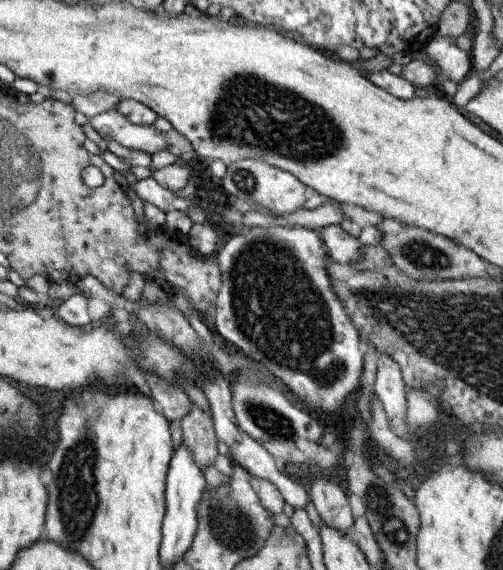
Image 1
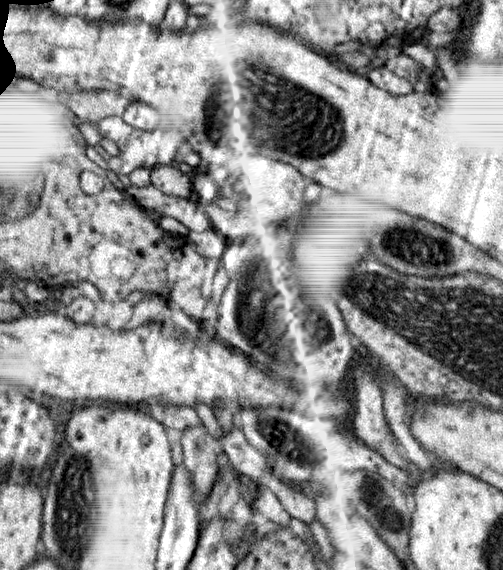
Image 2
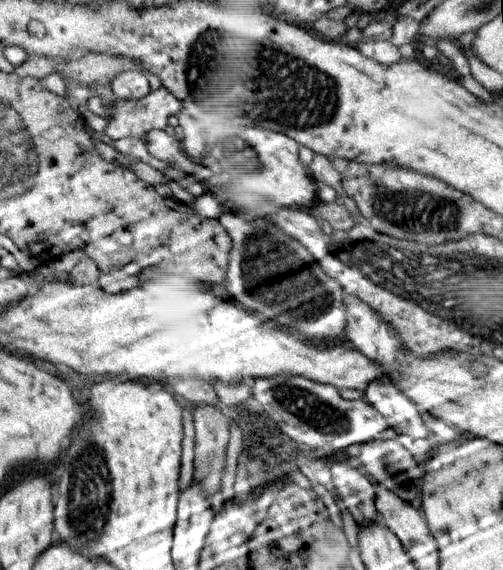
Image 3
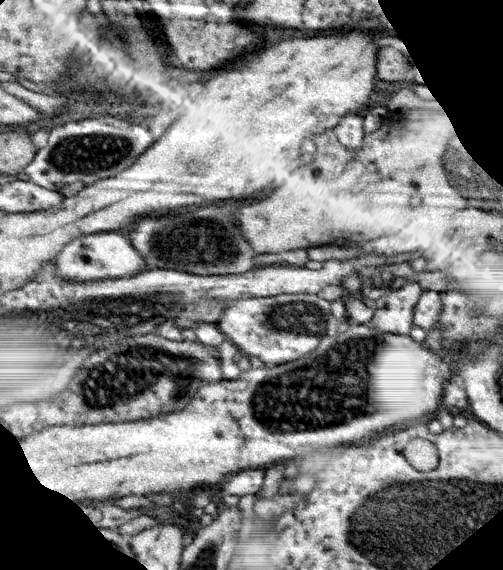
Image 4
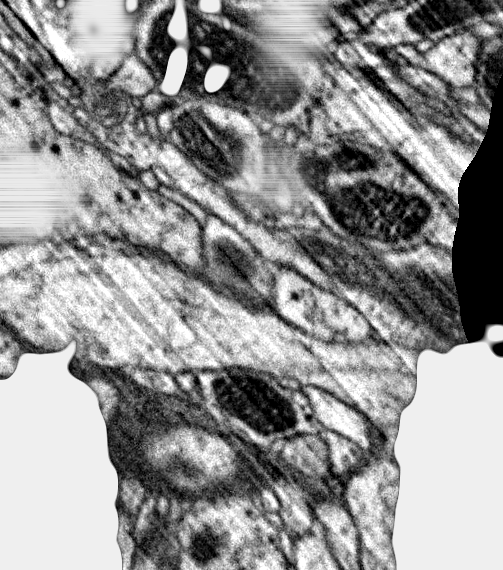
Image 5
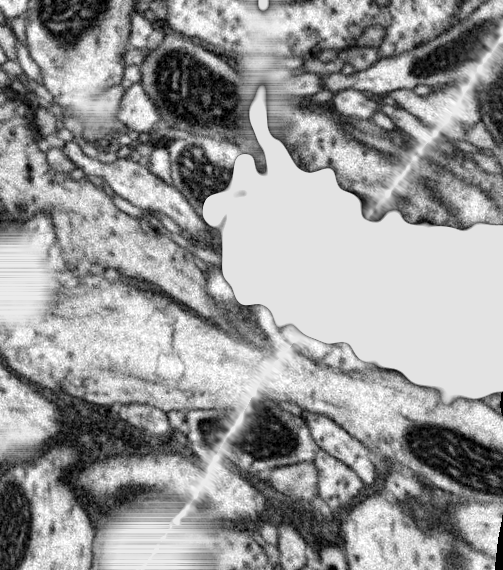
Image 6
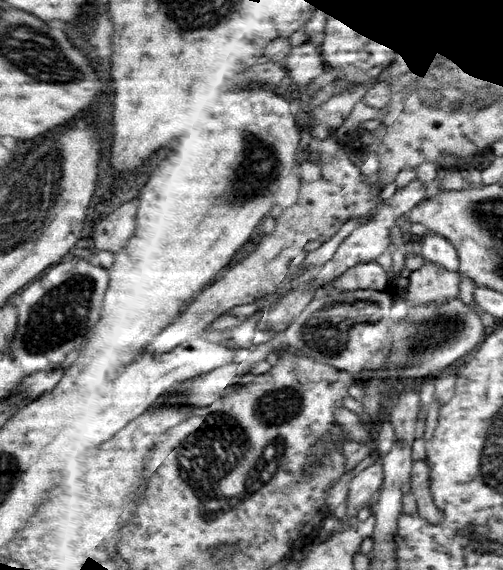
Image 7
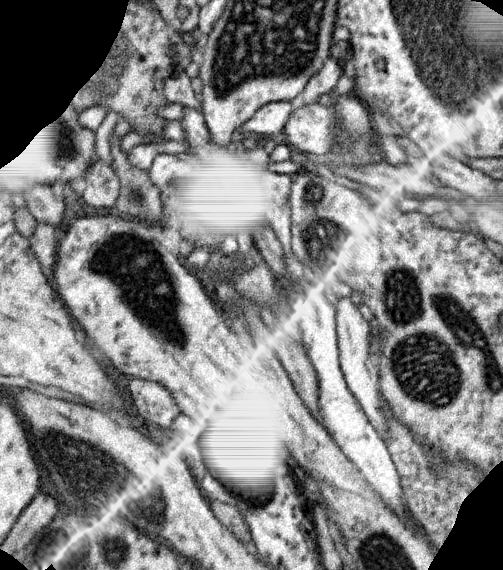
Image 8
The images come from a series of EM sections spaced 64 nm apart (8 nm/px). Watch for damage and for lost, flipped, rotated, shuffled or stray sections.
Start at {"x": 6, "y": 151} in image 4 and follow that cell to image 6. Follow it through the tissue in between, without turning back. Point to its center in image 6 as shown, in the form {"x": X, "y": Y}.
{"x": 300, "y": 481}

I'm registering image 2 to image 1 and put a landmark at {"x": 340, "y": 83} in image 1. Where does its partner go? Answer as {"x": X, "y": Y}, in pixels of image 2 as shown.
{"x": 339, "y": 76}

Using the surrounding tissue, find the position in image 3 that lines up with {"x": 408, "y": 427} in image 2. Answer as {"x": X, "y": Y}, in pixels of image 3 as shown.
{"x": 421, "y": 391}

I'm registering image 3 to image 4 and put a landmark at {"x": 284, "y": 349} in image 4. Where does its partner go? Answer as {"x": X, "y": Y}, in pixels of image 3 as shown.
{"x": 270, "y": 141}

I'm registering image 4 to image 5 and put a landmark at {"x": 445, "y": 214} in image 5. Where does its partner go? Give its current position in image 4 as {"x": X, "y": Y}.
{"x": 69, "y": 417}

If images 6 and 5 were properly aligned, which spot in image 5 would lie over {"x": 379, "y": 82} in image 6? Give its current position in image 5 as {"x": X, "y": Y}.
{"x": 377, "y": 37}

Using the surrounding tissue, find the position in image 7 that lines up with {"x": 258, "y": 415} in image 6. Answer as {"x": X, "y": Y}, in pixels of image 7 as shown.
{"x": 69, "y": 325}

